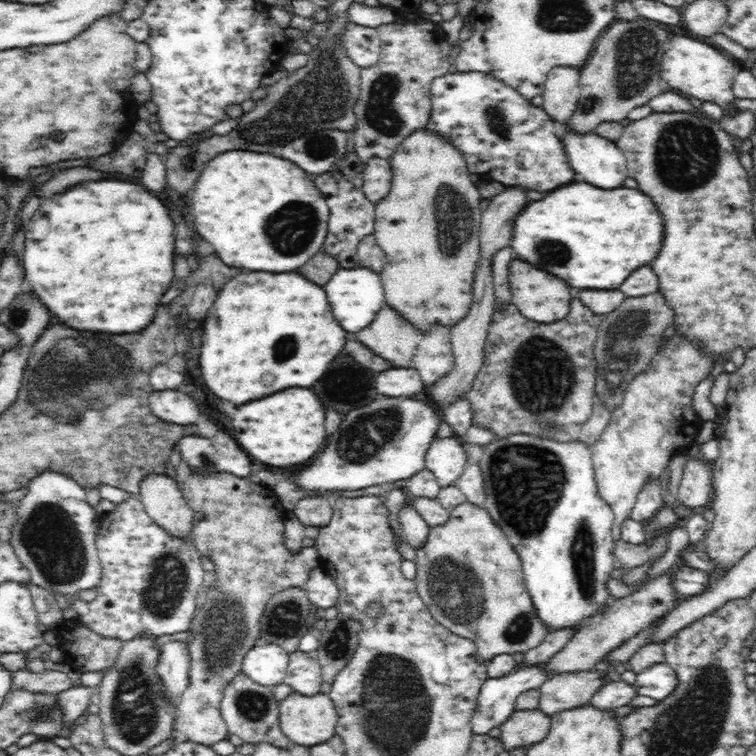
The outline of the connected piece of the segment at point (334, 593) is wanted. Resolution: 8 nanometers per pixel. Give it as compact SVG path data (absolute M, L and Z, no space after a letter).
M322 567L314 569L303 587L310 603L316 607L328 610L331 607L337 607L340 600L338 586L330 575L325 574Z

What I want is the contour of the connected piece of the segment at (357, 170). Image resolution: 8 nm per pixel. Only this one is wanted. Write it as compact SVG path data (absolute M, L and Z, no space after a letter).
M356 150L348 152L347 156L334 166L334 169L312 177L330 209L328 234L321 250L330 257L334 257L340 267L353 269L359 266L357 250L362 238L374 233L376 207L375 203L370 202L364 194L363 170L365 167L362 167Z

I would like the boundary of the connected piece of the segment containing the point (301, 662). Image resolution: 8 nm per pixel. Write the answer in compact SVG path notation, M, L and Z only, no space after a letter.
M306 652L289 654L288 670L283 680L296 693L313 695L320 693L322 686L322 669L320 663L310 658Z

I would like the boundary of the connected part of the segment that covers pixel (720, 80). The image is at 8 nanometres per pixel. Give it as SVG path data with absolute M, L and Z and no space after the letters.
M674 36L670 40L670 50L666 50L662 58L662 70L664 70L662 80L666 80L670 88L678 90L678 93L684 96L716 103L723 109L736 99L731 86L740 67L730 61L728 54L723 55L719 48L712 48L700 40L694 40L688 36Z

